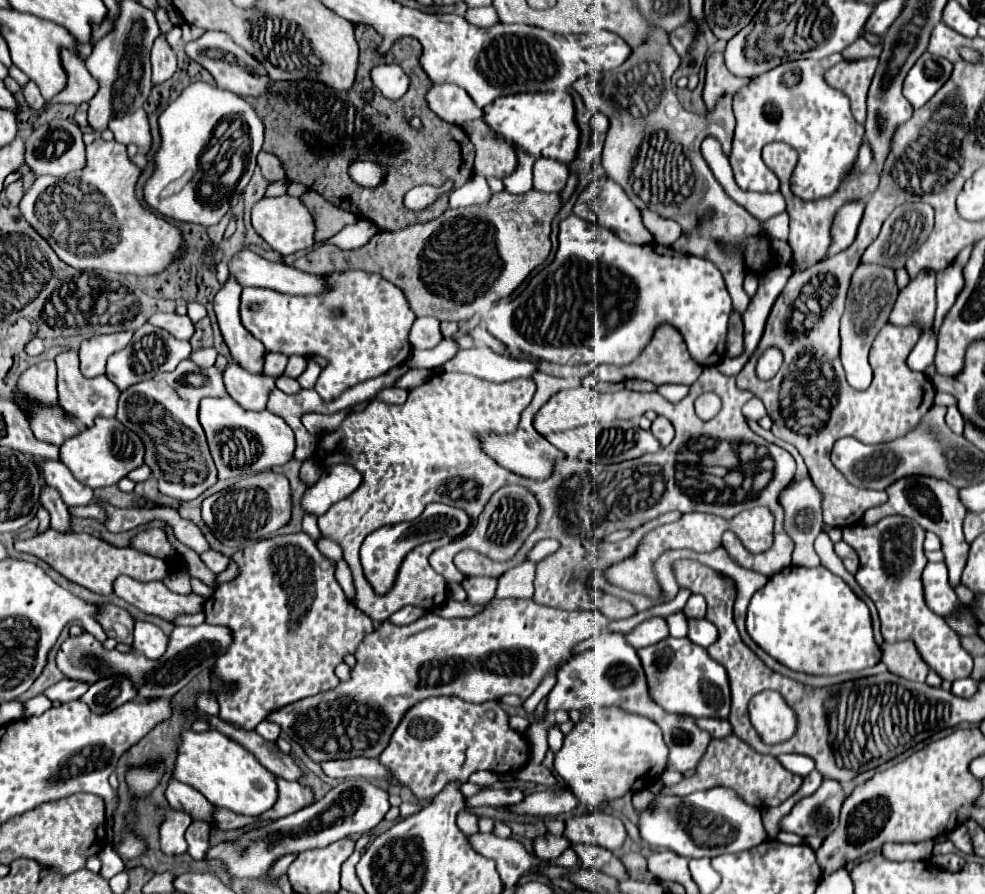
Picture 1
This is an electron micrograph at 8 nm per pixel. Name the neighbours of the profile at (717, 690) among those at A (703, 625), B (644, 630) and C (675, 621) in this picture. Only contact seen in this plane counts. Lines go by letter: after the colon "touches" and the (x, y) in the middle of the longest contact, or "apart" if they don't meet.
A: touches (695, 643)
B: touches (653, 644)
C: touches (677, 637)

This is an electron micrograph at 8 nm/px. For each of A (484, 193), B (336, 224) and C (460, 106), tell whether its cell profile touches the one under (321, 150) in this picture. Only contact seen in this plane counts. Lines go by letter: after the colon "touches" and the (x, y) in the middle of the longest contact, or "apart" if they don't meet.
A: touches (465, 183)
B: touches (332, 202)
C: touches (435, 112)

